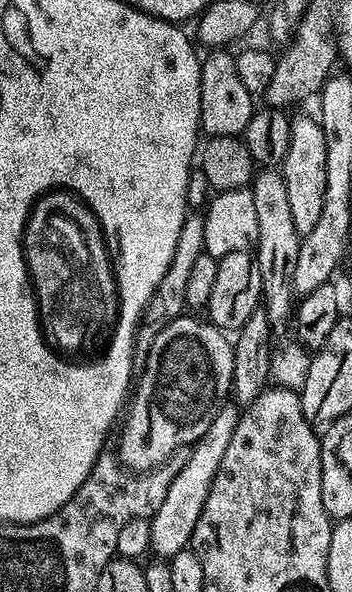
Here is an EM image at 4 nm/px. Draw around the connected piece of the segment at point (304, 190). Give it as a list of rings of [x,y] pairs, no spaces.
[[[299,113],[297,116],[294,114],[290,125],[290,145],[285,159],[279,164],[279,170],[287,185],[291,218],[295,221],[295,229],[300,236],[311,233],[311,229],[315,229],[315,224],[319,222],[327,193],[326,161],[325,134],[320,122],[312,114]]]

